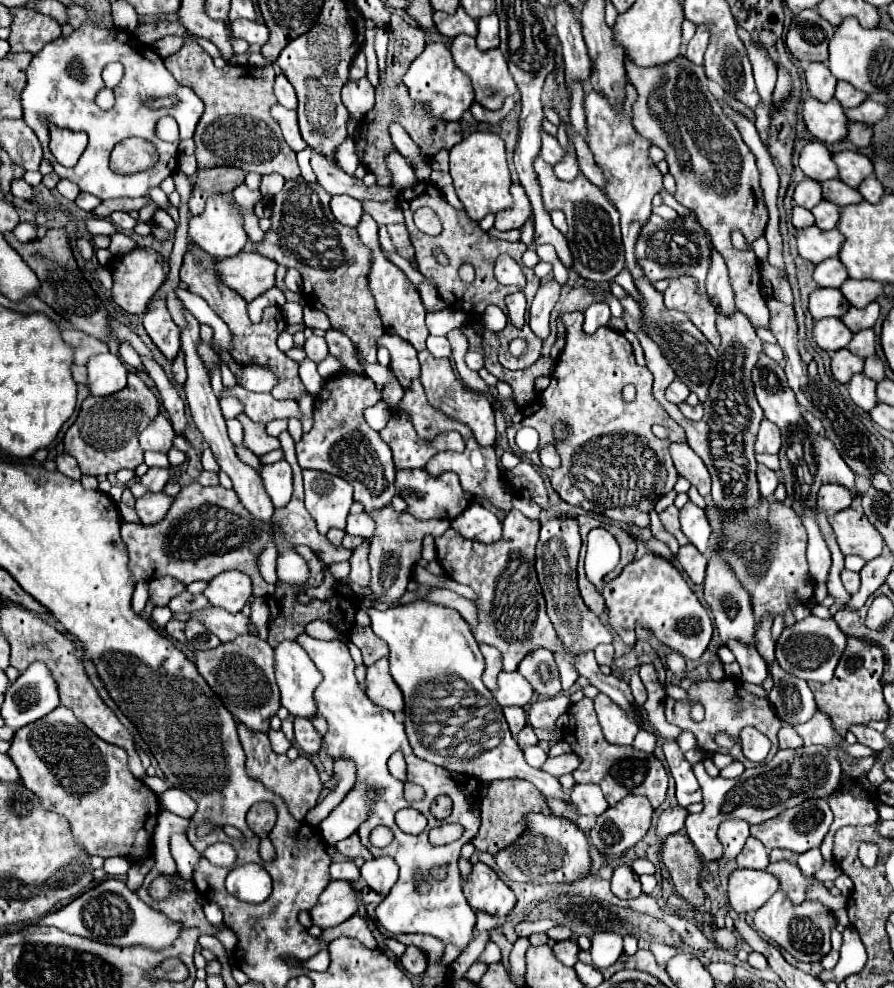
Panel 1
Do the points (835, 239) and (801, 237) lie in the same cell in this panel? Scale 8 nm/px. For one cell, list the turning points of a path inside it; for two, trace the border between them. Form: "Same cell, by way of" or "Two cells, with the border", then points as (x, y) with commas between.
Same cell, by way of (822, 245)

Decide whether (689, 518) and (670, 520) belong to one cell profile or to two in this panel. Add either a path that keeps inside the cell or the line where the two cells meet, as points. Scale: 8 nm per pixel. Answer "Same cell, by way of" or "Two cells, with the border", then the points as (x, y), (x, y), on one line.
Two cells, with the border (679, 509), (679, 521), (681, 524), (681, 529), (682, 532), (689, 538), (689, 543)

